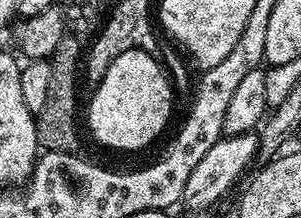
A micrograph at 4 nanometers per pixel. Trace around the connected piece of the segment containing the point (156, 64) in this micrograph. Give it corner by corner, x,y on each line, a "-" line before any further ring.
127,50
127,54
119,54
92,91
89,132
103,147
118,148
121,154
148,149
148,144
164,130
173,112
175,92
170,77
162,61
152,52

